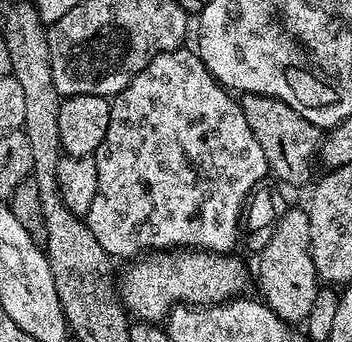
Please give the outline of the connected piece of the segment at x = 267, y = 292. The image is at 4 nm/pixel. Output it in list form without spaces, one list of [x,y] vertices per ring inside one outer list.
[[[302,207],[280,211],[279,220],[271,232],[269,242],[258,253],[259,288],[261,299],[285,323],[299,326],[314,308],[314,299],[320,294],[321,281],[315,272],[309,242],[309,218]]]

